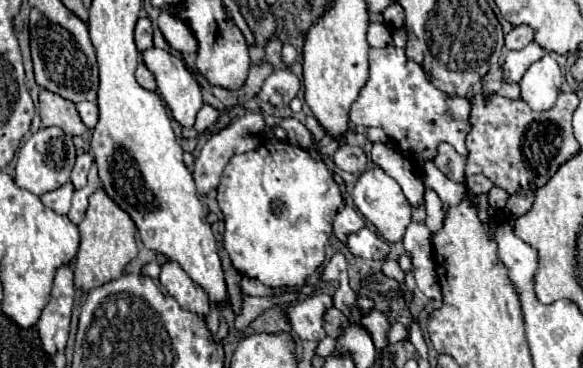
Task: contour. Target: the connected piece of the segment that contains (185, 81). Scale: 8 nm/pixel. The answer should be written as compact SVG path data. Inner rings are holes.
M150 48L150 50L142 52L142 60L144 60L146 68L154 74L156 86L158 86L156 90L162 96L162 100L166 102L172 118L182 128L192 128L194 120L196 120L196 114L202 108L202 92L200 92L200 86L196 84L196 80L192 78L192 74L188 72L188 68L184 66L184 62L176 56L172 56L170 52L160 50L160 48Z

